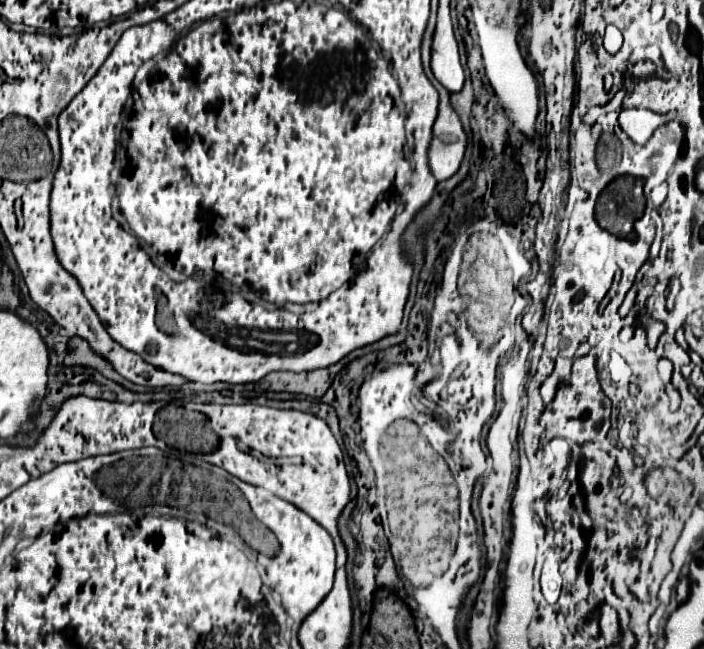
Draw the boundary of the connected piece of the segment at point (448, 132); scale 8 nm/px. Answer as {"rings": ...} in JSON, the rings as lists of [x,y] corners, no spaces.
{"rings":[[[427,64],[425,74],[439,92],[439,114],[437,122],[433,124],[433,138],[429,144],[429,170],[433,170],[433,176],[441,182],[451,178],[463,160],[465,132],[459,116],[449,104],[449,92],[435,80]]]}

